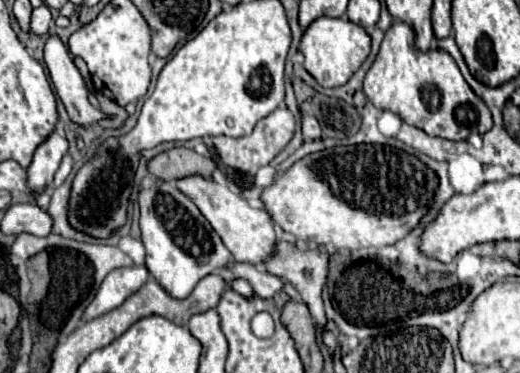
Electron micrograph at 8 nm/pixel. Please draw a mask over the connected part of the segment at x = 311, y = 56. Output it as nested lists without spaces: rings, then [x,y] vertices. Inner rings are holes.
[[[317,18],[313,20],[301,38],[299,50],[305,56],[305,68],[307,72],[325,88],[341,86],[345,84],[353,72],[359,70],[363,60],[369,56],[371,50],[371,38],[363,30],[363,26],[355,26],[349,18]]]

